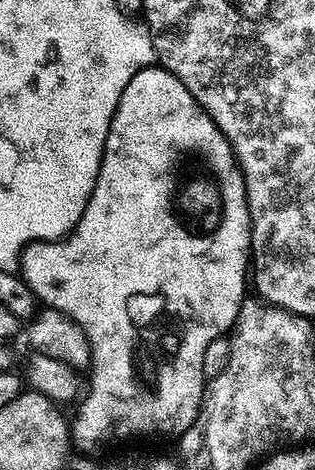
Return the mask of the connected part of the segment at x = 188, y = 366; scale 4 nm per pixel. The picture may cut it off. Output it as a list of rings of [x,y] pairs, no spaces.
[[[153,66],[134,74],[134,78],[126,82],[126,90],[122,90],[122,98],[114,110],[98,178],[94,182],[94,190],[86,202],[82,218],[67,236],[58,240],[27,244],[20,254],[19,275],[28,281],[37,301],[78,322],[90,346],[92,377],[88,380],[88,393],[83,393],[84,401],[80,404],[80,413],[70,420],[70,444],[75,451],[77,448],[80,452],[92,452],[103,444],[112,444],[115,440],[136,440],[139,436],[179,438],[186,430],[190,430],[194,418],[198,418],[198,410],[204,397],[206,377],[202,370],[202,354],[206,352],[206,346],[210,346],[210,342],[227,337],[235,325],[246,299],[244,284],[246,288],[251,250],[252,223],[246,202],[244,176],[240,173],[236,157],[216,123],[204,113],[190,90],[186,90],[186,86],[182,86],[182,82],[178,82],[178,78],[164,68]]]

